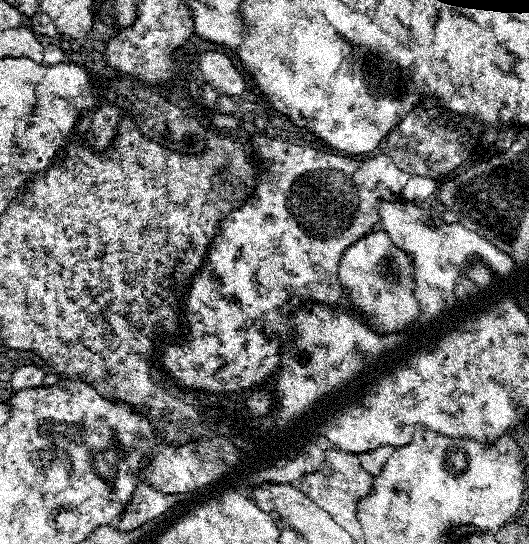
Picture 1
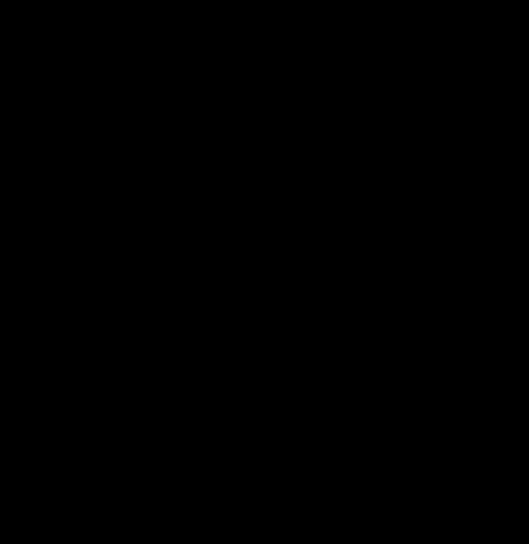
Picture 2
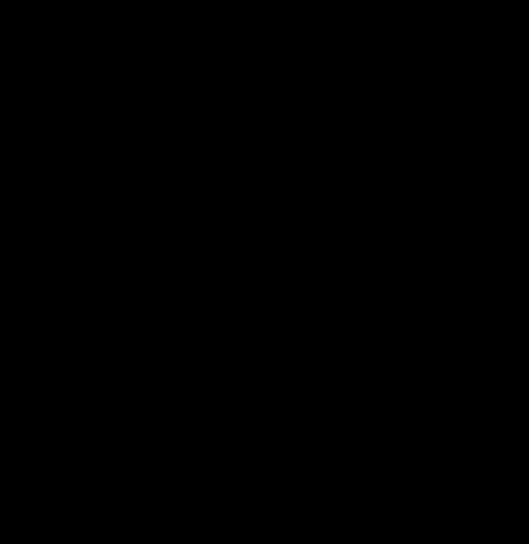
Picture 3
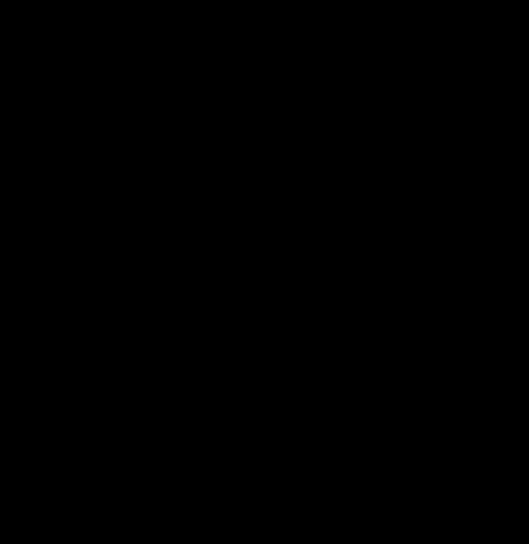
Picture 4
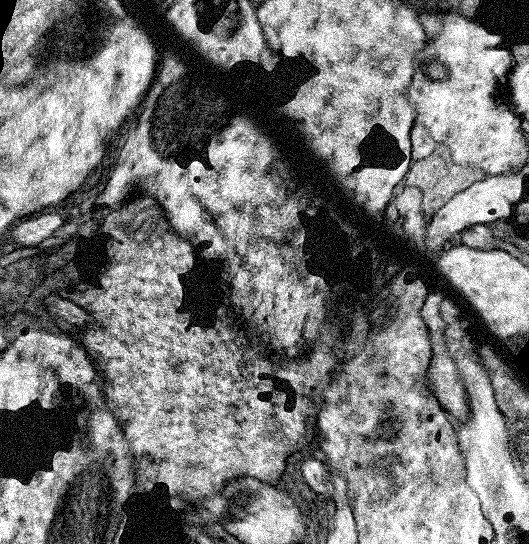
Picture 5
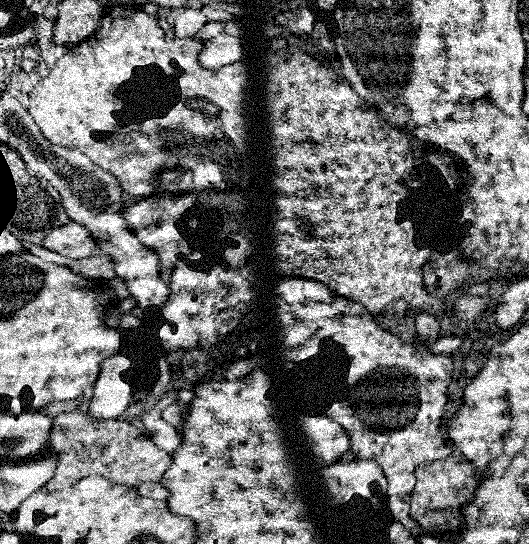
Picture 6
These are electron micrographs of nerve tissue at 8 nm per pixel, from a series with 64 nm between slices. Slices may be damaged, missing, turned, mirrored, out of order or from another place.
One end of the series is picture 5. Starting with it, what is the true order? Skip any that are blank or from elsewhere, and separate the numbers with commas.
5, 1, 6

